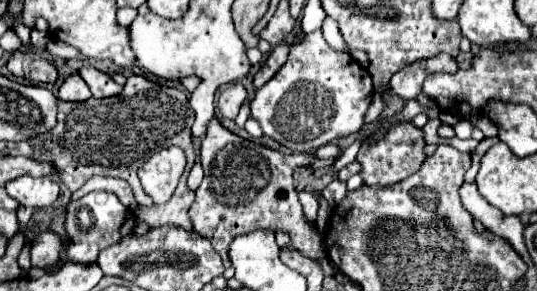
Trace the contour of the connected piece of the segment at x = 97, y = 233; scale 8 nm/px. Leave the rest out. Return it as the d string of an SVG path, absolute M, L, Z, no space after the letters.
M90 192L78 200L70 200L64 226L70 236L70 244L76 246L72 248L72 260L78 260L80 264L96 262L96 256L102 248L116 244L122 236L132 232L134 220L136 216L126 206L122 206L114 194L108 192Z

